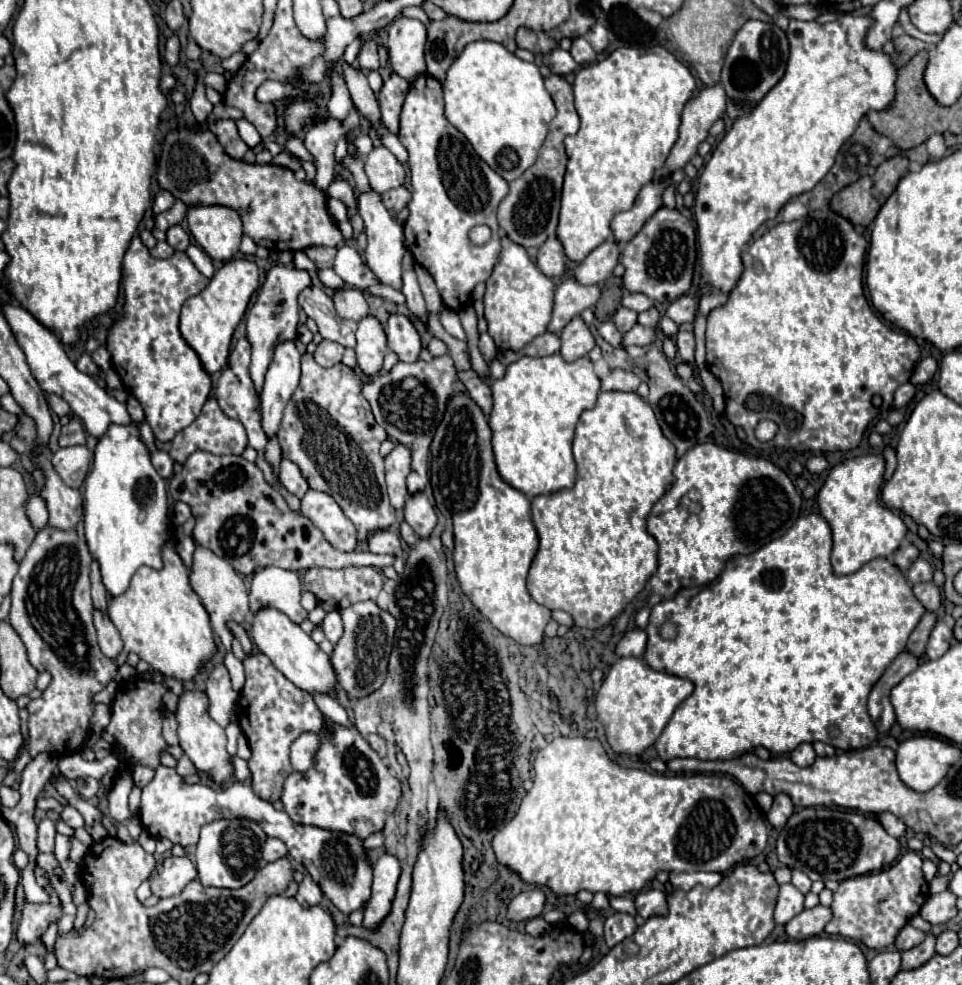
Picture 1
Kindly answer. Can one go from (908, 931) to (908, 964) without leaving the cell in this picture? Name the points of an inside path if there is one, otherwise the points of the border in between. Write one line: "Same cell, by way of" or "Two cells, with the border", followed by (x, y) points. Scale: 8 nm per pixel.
Two cells, with the border (901, 953), (905, 952), (905, 950), (911, 950), (911, 948), (915, 948), (915, 946), (919, 946), (919, 944), (922, 944), (925, 941), (926, 933)

